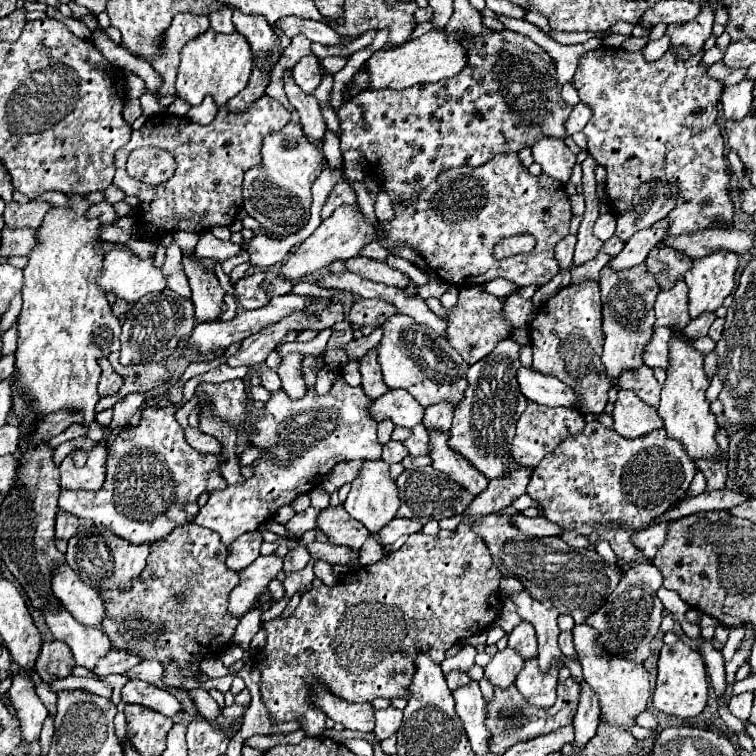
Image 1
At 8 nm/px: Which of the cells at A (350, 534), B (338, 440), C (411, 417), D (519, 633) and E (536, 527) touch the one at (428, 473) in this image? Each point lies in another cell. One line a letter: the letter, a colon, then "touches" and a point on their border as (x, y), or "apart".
A: apart
B: apart
C: apart
D: apart
E: apart

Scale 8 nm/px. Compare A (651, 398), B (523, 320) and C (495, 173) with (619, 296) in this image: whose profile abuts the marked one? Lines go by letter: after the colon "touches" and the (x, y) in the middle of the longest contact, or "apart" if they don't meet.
A: touches (627, 370)
B: apart
C: apart

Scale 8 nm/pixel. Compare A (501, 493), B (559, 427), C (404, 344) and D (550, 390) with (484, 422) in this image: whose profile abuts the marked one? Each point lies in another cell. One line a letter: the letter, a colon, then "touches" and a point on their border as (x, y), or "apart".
A: touches (501, 477)
B: touches (515, 431)
C: touches (466, 386)
D: touches (519, 387)

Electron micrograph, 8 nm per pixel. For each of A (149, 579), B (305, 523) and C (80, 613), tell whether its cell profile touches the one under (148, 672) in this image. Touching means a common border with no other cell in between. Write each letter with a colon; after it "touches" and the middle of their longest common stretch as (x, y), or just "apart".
A: touches (157, 662)
B: apart
C: apart

